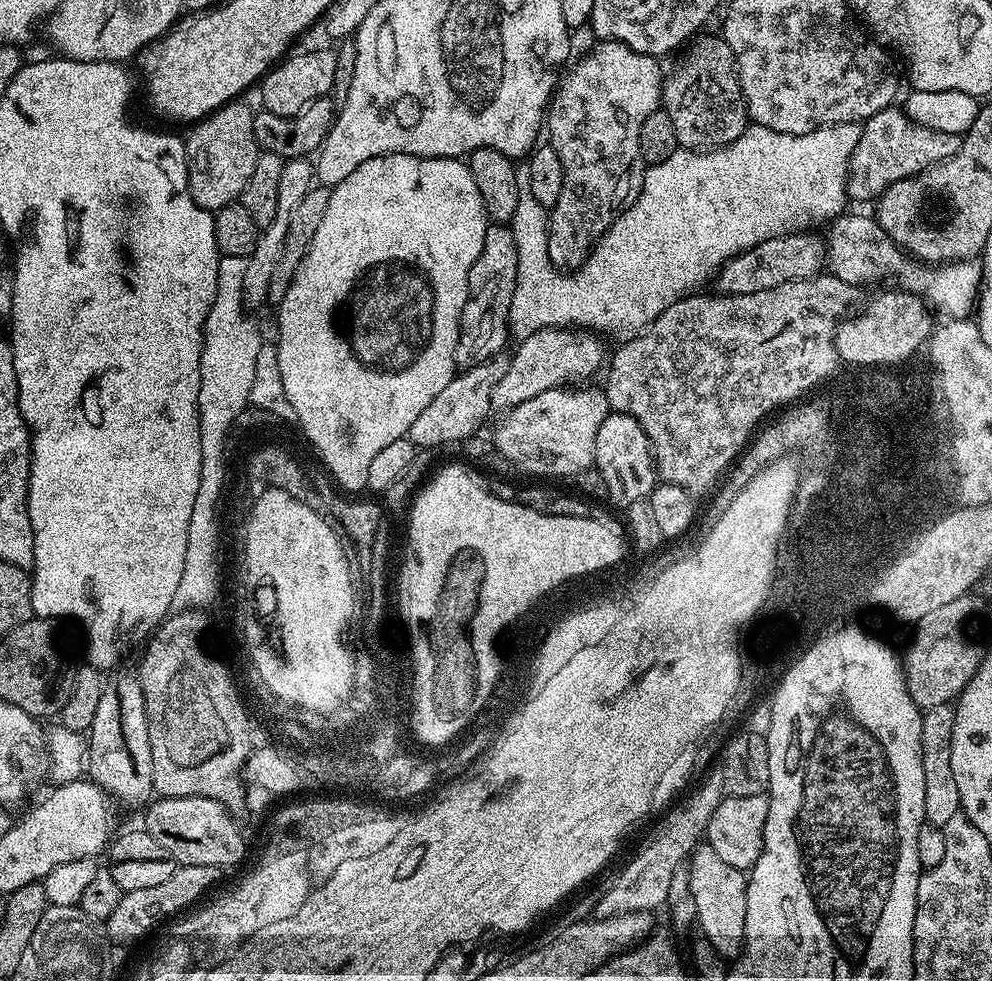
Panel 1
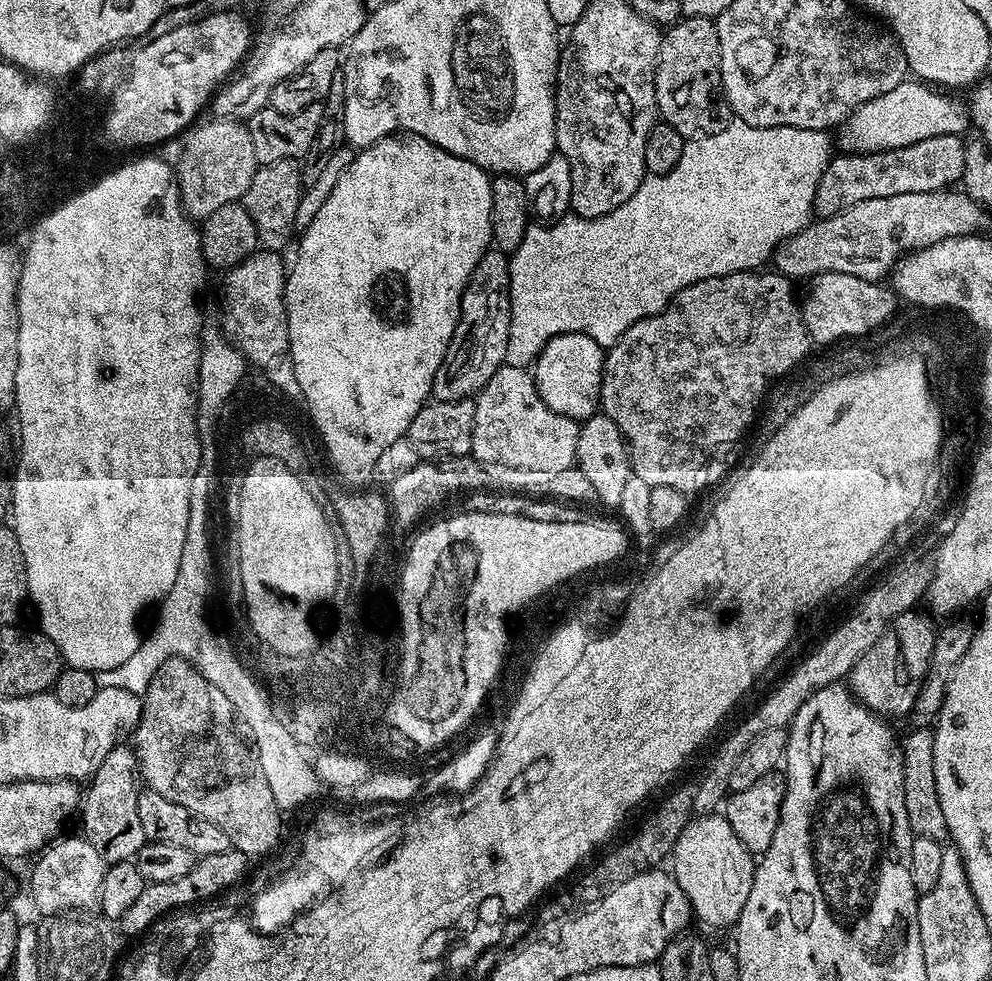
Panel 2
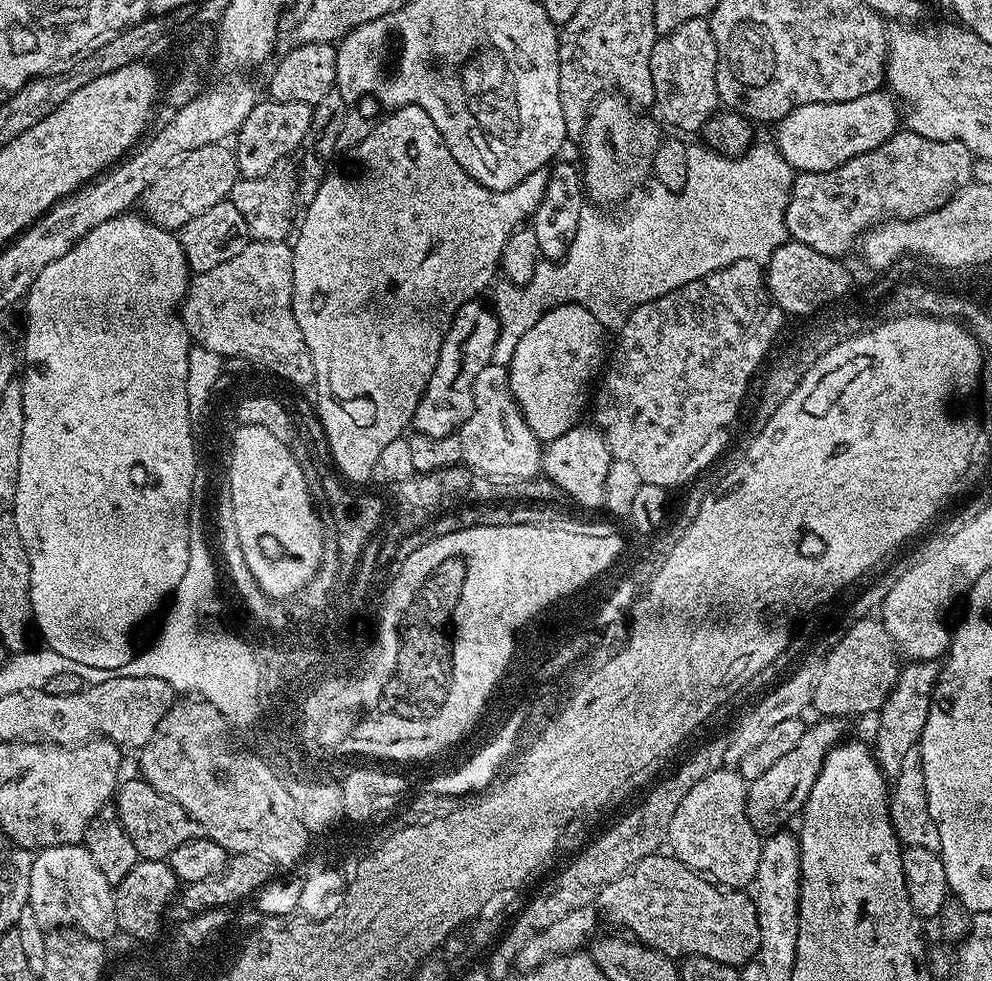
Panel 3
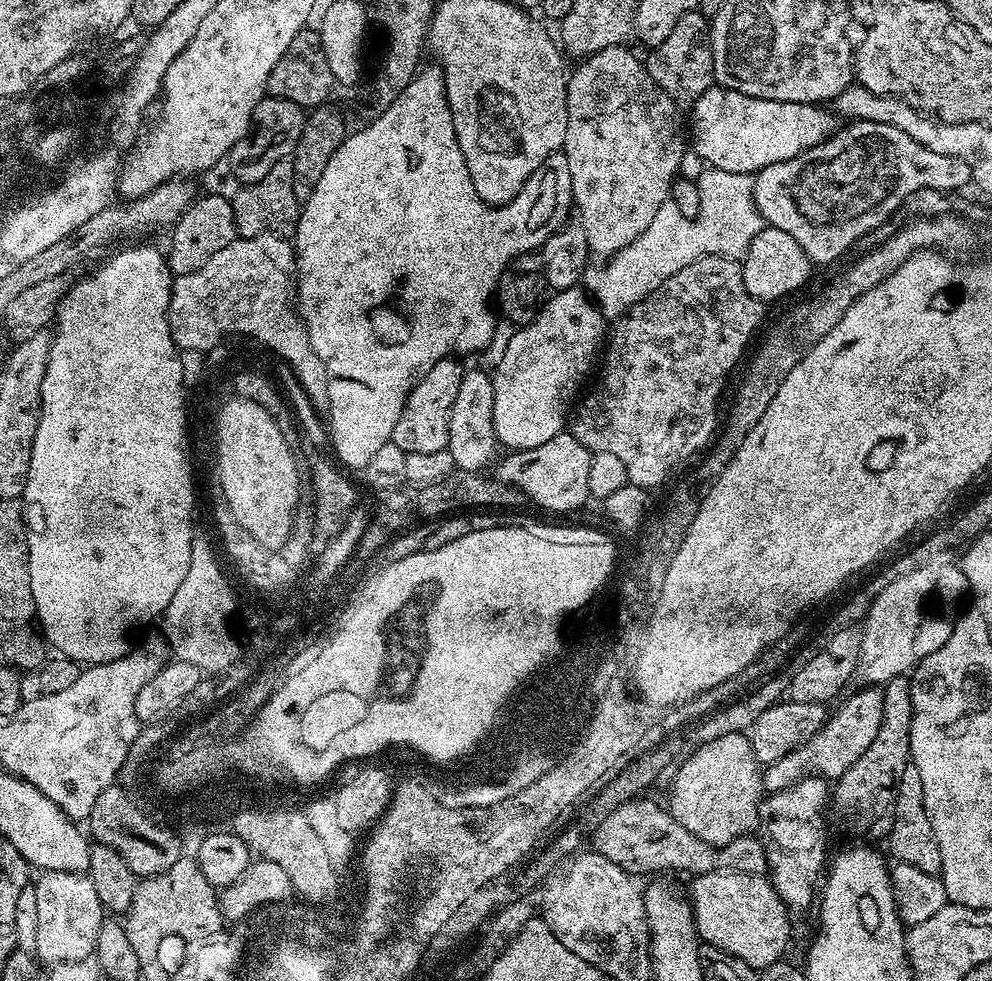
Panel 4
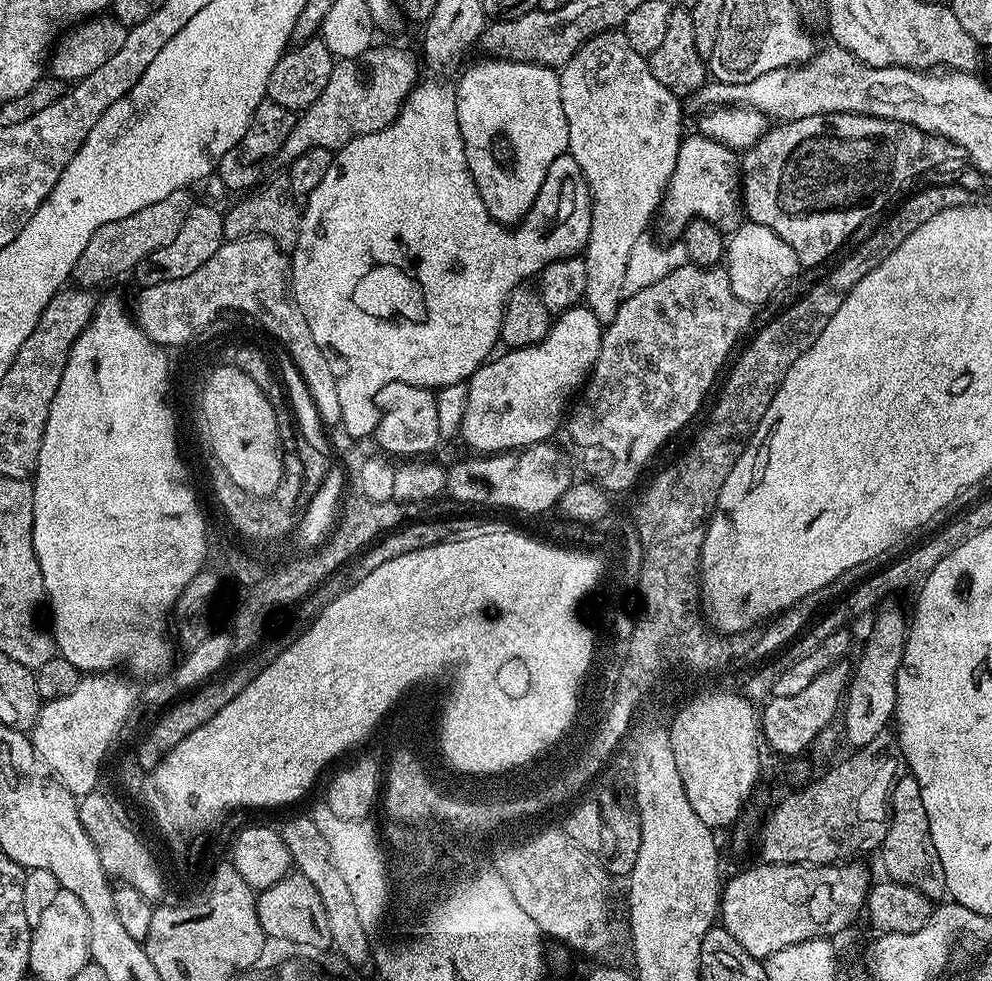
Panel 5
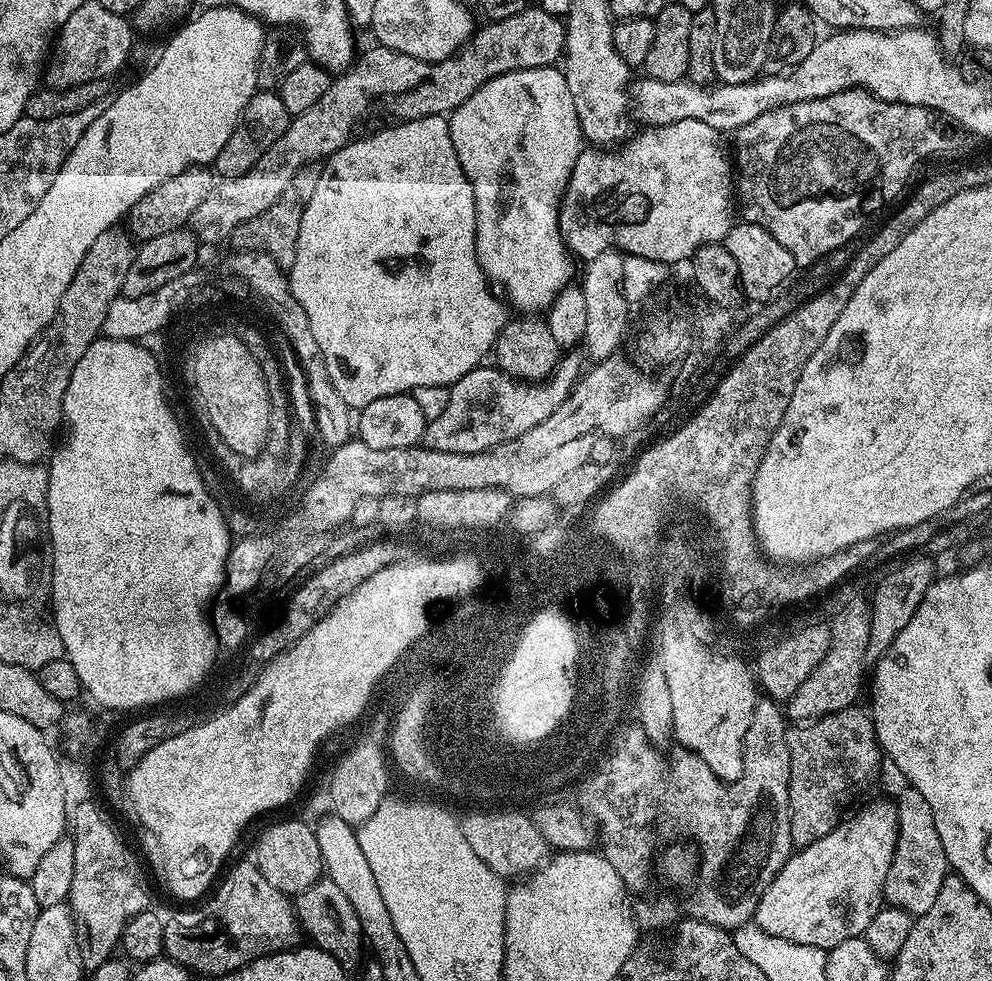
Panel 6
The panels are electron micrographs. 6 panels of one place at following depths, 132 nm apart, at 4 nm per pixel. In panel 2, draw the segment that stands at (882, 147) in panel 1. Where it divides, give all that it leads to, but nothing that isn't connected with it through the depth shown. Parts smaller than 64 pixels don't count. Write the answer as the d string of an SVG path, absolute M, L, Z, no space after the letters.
M939 136L914 142L914 146L895 148L885 152L863 154L836 154L828 161L826 170L816 187L817 217L833 216L854 202L866 202L866 198L890 198L894 194L915 192L939 192L965 175L964 144L960 136Z

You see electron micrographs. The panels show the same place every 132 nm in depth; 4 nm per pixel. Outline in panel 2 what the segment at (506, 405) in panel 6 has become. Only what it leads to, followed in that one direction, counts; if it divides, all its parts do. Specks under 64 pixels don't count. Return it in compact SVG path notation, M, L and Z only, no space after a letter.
M581 332L551 336L544 349L536 355L534 365L536 389L542 402L546 402L546 406L559 416L568 416L577 422L597 415L605 355L606 350L601 344Z

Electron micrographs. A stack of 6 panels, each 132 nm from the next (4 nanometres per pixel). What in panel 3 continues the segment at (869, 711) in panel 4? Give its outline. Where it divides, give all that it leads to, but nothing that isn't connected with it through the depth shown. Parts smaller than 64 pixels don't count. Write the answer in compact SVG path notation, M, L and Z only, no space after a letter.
M820 718L817 724L805 727L802 739L794 750L789 750L783 758L778 758L766 774L754 778L748 785L748 797L746 798L746 814L750 826L761 834L771 834L781 831L788 819L799 817L804 811L804 803L808 800L810 790L818 778L818 774L824 765L824 759L828 752L845 739L845 721L840 718Z

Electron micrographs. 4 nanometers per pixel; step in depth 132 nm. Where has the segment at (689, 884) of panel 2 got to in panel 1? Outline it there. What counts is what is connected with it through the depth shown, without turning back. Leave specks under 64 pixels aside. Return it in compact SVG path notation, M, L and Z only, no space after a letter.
M707 846L697 847L690 857L687 870L690 894L694 894L696 924L704 931L703 939L725 961L735 961L744 948L747 875L734 866L726 866L726 862L722 862L722 858L718 858L718 854L714 854L714 850Z

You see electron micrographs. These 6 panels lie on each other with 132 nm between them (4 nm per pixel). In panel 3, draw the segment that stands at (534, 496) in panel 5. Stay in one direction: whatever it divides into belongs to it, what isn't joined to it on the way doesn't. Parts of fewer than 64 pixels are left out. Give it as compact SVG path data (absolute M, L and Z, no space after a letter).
M581 422L566 430L558 438L547 441L540 453L540 472L547 476L561 493L565 492L576 504L584 508L600 508L603 505L603 490L606 474L612 464L612 452L604 436L594 426Z

